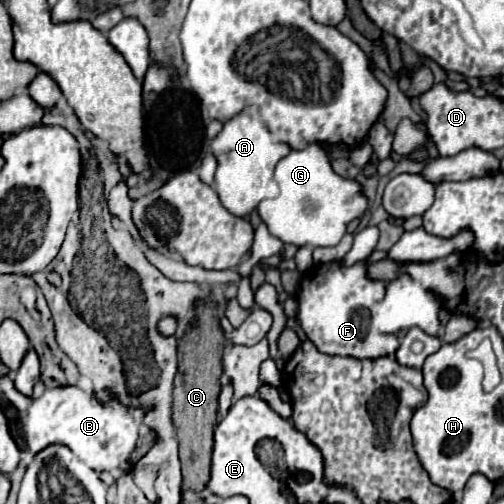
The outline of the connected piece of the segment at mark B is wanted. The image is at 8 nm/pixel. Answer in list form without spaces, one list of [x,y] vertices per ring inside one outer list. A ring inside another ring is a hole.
[[[67,386],[45,390],[43,396],[35,398],[26,413],[21,416],[24,418],[22,428],[25,440],[33,454],[49,442],[61,438],[61,444],[69,446],[77,460],[101,472],[115,470],[121,466],[121,462],[127,460],[139,440],[139,426],[145,412],[145,406],[141,406],[139,410],[127,410],[117,400],[109,404],[91,404],[91,396],[87,396],[77,386]]]

